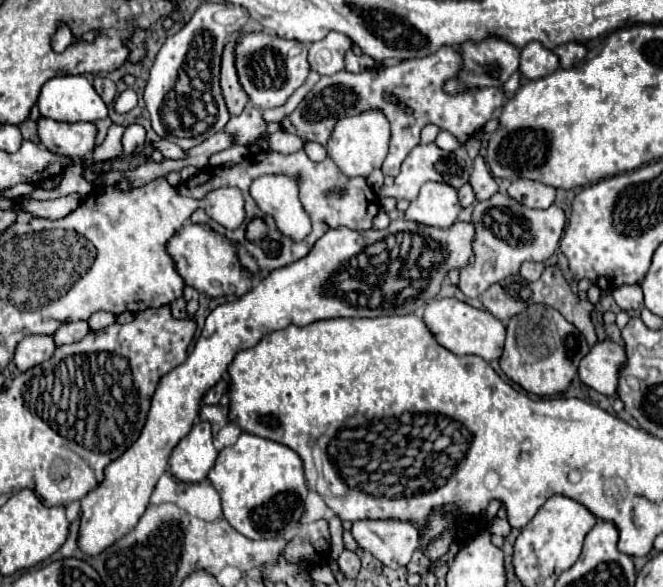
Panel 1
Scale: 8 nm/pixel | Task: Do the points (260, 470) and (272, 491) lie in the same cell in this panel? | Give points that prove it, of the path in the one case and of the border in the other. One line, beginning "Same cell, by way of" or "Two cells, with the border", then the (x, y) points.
Same cell, by way of (271, 492)

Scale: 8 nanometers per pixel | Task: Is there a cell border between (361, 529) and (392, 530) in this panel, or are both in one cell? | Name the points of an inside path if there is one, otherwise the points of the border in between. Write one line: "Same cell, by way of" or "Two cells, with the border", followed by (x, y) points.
Same cell, by way of (375, 526)

